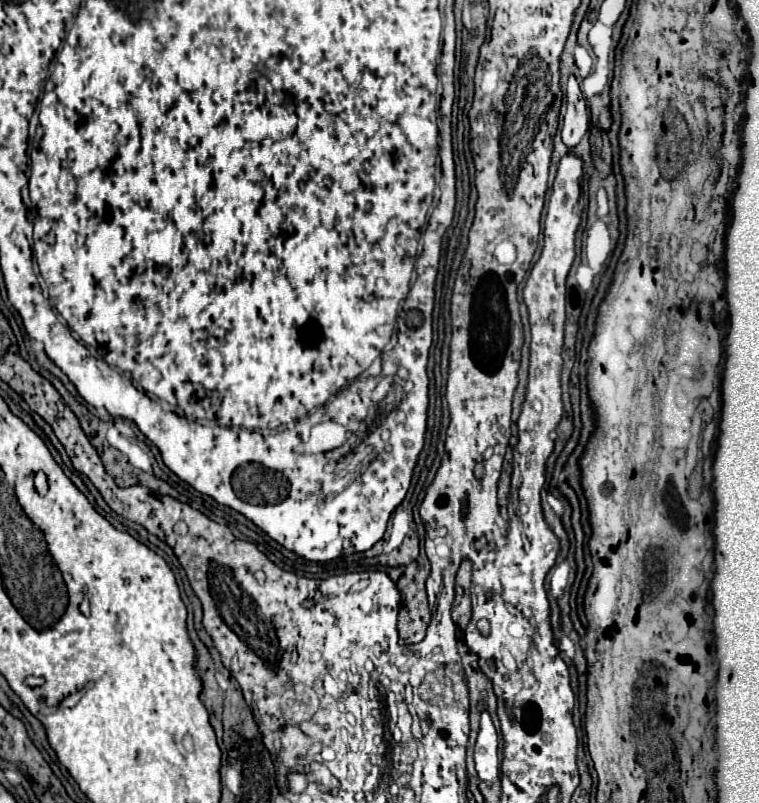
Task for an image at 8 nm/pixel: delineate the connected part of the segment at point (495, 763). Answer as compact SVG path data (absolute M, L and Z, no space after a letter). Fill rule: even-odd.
M486 709L480 713L480 731L474 745L474 765L480 781L494 781L500 775L498 735Z

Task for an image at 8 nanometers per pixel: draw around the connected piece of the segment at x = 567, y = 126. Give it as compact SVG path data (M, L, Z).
M574 75L568 77L568 87L566 87L566 99L568 99L568 109L564 115L564 125L562 125L562 143L568 149L574 149L578 141L584 137L588 131L588 109L586 109L586 99L578 87L578 81Z

